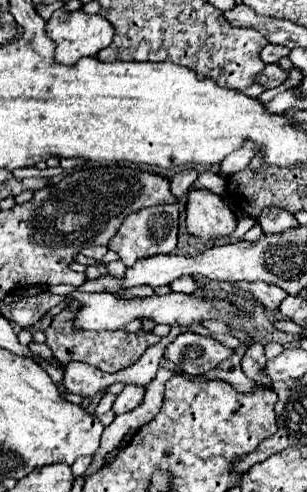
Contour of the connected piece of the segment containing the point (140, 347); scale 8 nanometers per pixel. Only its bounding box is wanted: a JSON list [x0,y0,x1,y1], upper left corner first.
[46,308,158,372]

